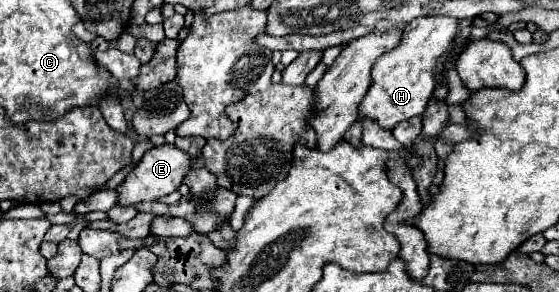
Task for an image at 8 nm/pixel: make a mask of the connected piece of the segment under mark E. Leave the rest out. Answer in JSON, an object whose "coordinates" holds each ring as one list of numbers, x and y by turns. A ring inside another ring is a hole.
{"coordinates":[[163,144,163,146,151,148,141,158,141,162,135,166,135,170,131,174,127,174,125,182,117,188,119,204,129,206,129,204,143,202,143,198,159,200,159,198,175,192,181,186,181,182,183,182,189,168,191,168,191,156,187,152,183,152,181,148,177,148,175,144]]}

